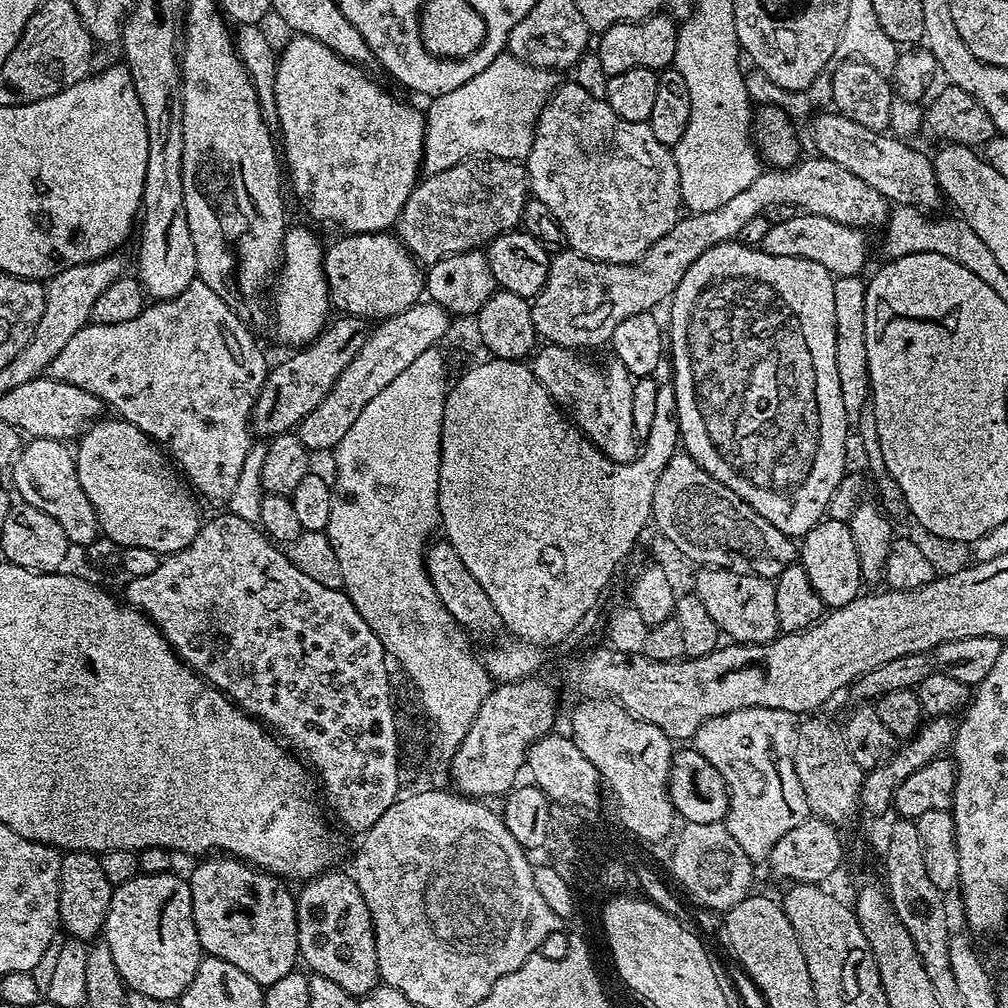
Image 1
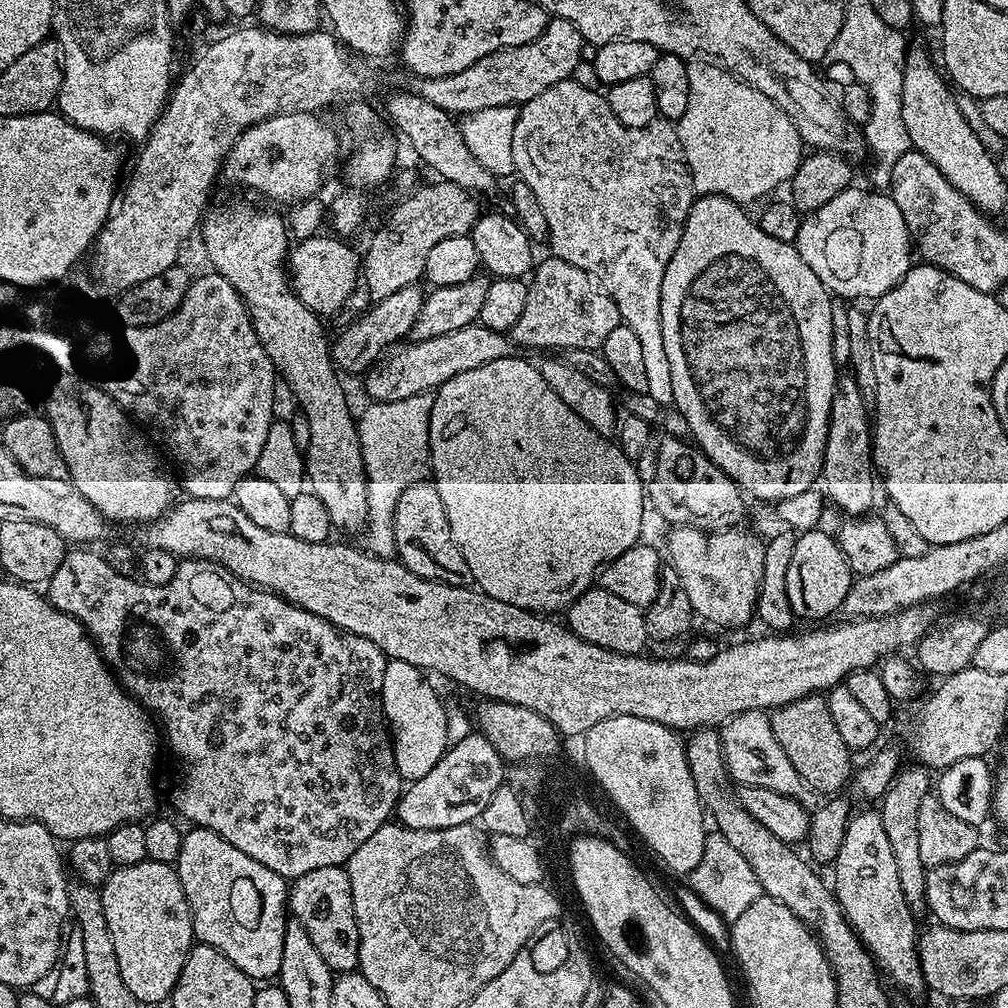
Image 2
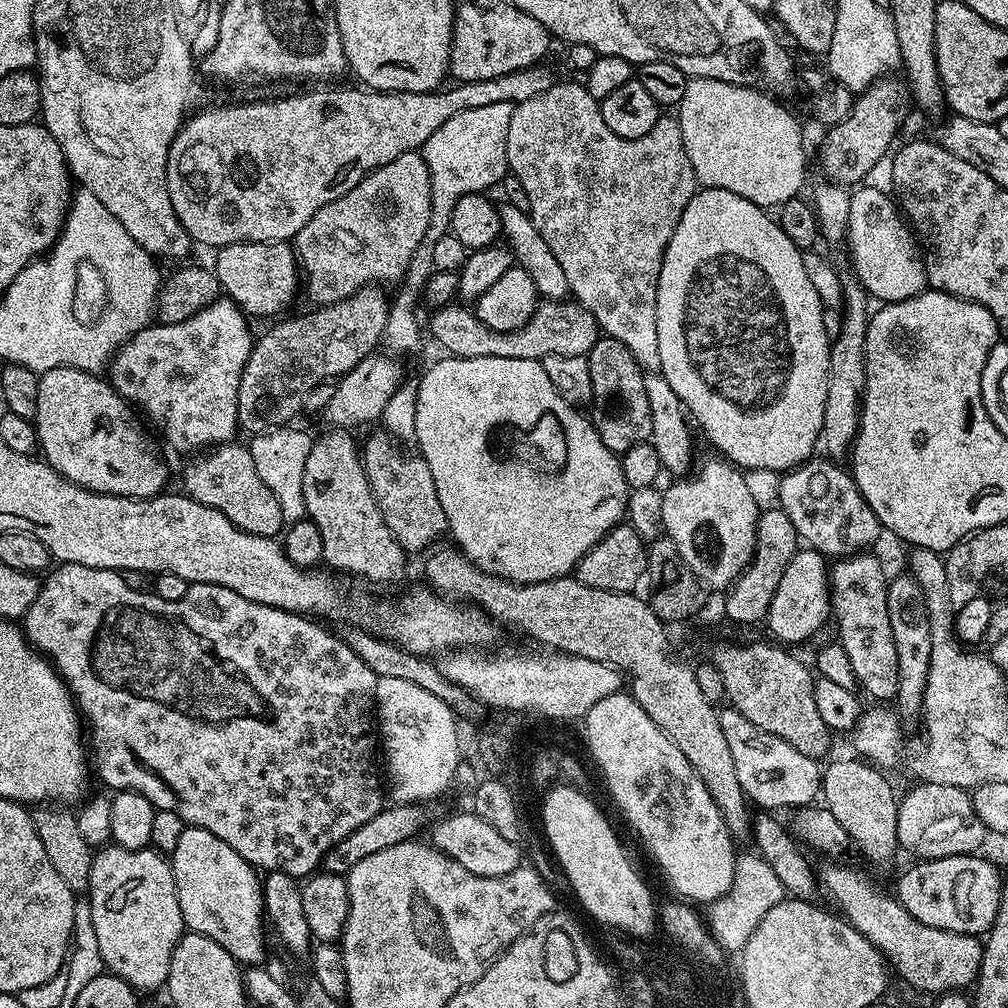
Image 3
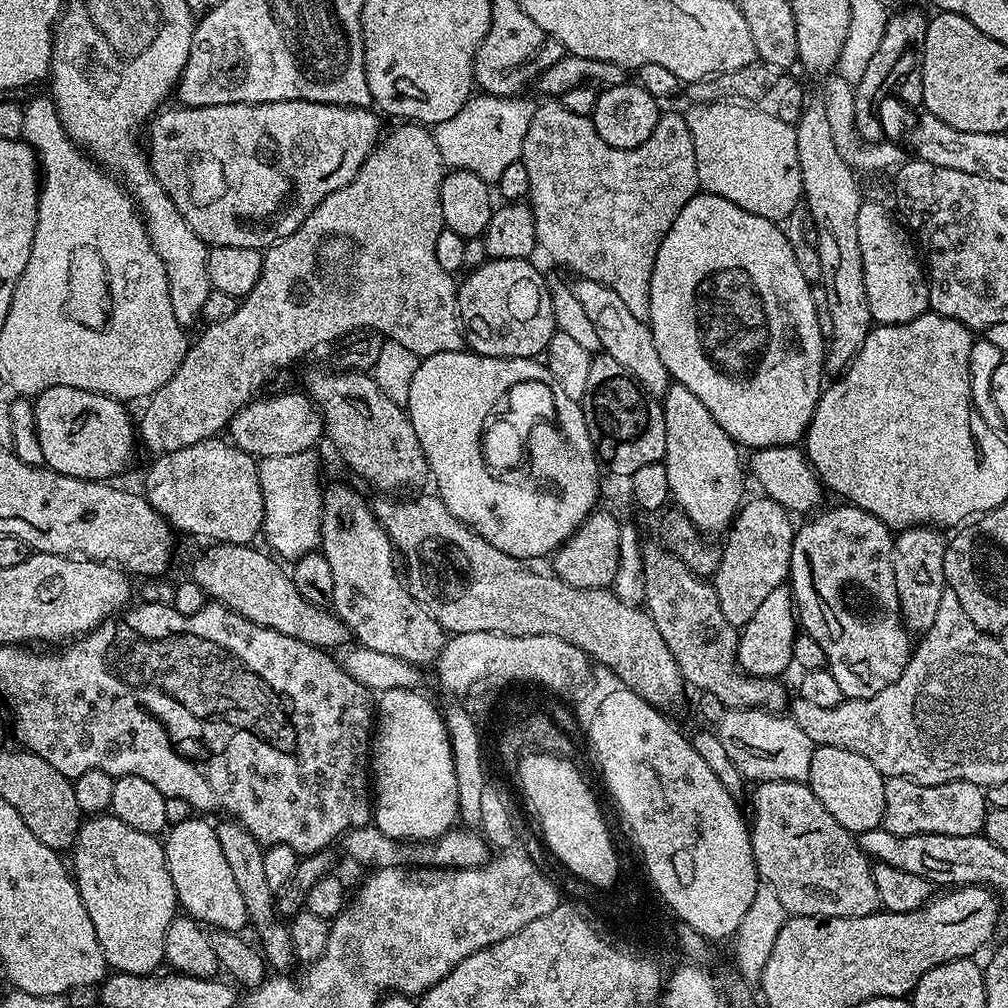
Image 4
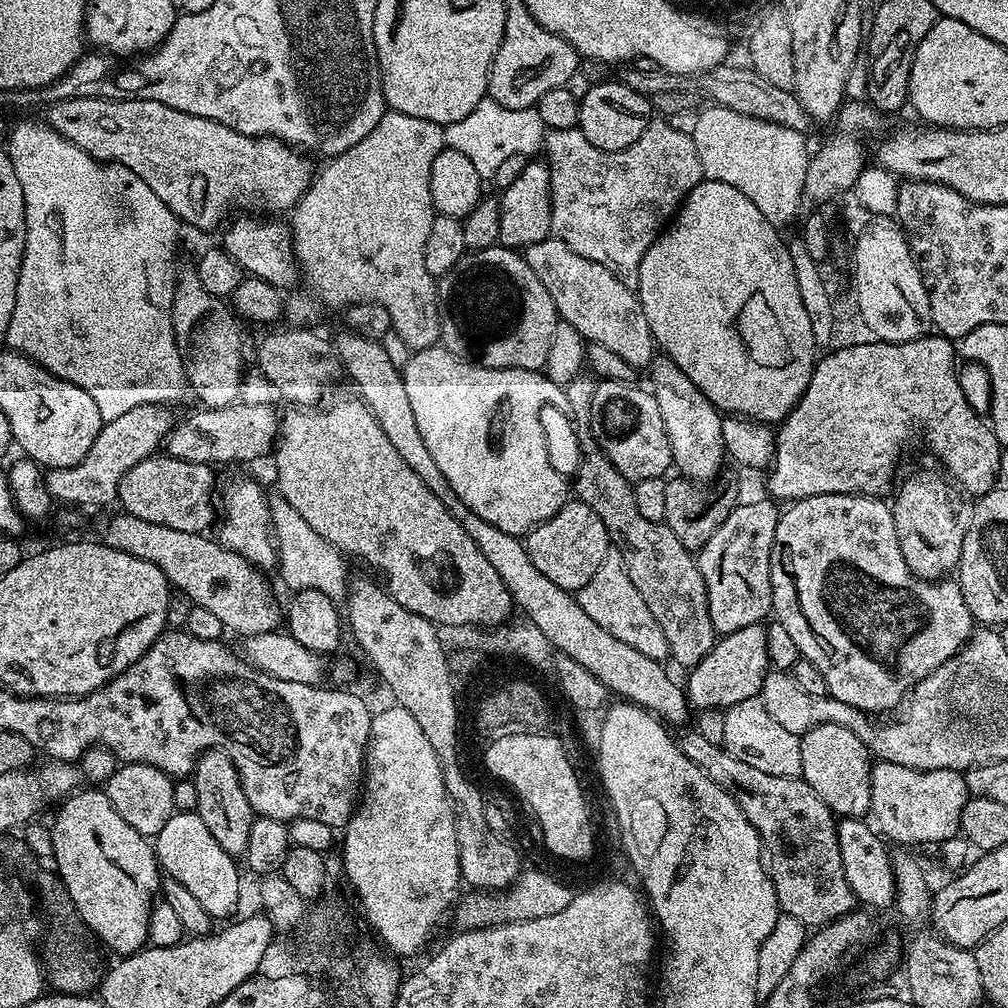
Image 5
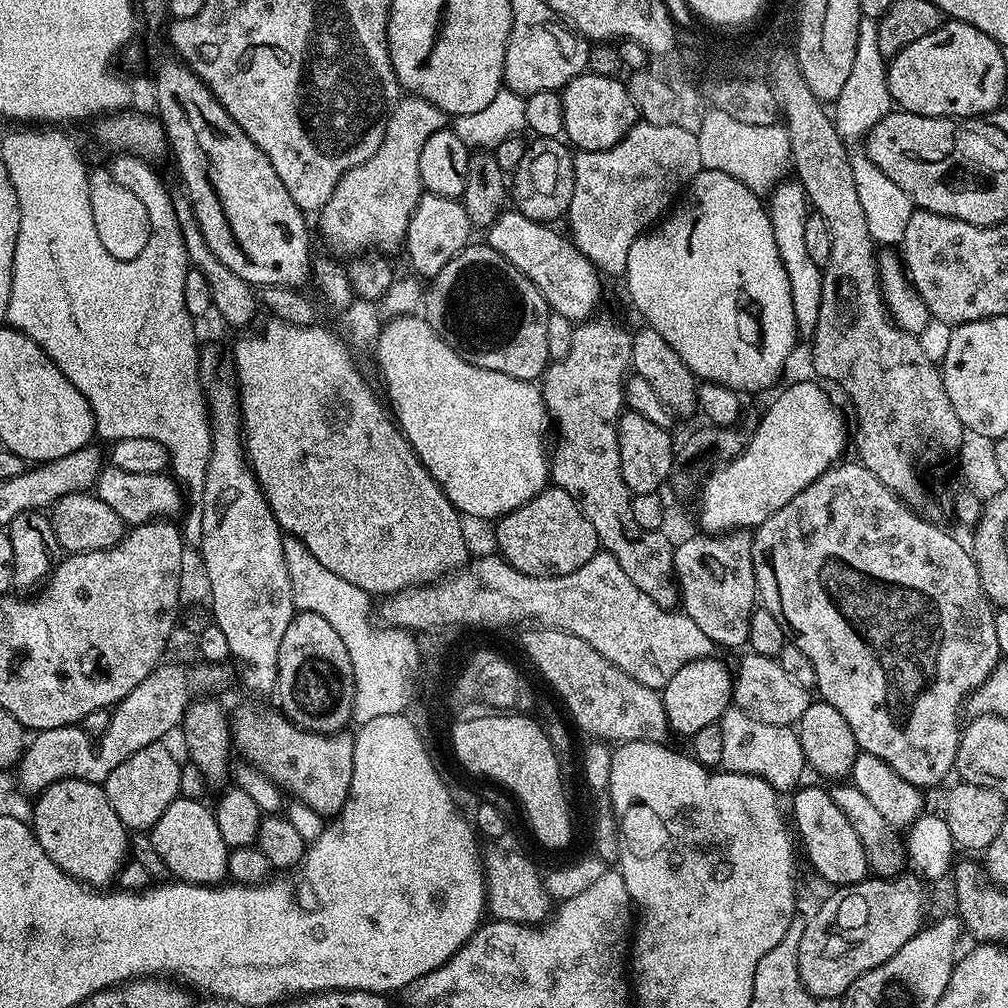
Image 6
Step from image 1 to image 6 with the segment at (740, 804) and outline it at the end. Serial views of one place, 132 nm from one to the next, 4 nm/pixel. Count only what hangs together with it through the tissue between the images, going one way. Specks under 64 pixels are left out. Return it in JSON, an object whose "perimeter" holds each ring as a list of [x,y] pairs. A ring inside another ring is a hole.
{"perimeter":[[[735,706],[728,707],[718,722],[722,726],[723,771],[741,772],[762,778],[780,794],[791,793],[803,781],[800,779],[806,773],[806,761],[799,735],[791,727],[758,722]]]}

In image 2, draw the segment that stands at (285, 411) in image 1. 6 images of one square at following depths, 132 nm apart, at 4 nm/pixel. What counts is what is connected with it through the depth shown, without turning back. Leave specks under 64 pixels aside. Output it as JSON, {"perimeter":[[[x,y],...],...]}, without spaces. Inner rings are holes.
{"perimeter":[[[415,283],[402,286],[402,290],[394,290],[390,298],[375,301],[369,312],[362,313],[353,324],[346,325],[337,334],[336,340],[334,336],[330,344],[330,355],[337,369],[367,373],[389,349],[399,345],[411,333],[414,322],[418,322],[418,314],[422,314],[426,292],[420,287],[419,283]]]}

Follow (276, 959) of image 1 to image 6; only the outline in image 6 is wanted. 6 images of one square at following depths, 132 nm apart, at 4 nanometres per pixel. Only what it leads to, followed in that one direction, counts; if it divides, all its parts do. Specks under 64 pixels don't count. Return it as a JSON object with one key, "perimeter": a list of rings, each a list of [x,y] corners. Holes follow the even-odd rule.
{"perimeter":[[[180,796],[170,802],[170,806],[166,806],[166,814],[158,818],[158,822],[150,829],[150,835],[154,850],[158,850],[158,858],[166,862],[169,873],[177,881],[215,886],[228,876],[230,849],[218,831],[215,811],[206,805],[204,800],[191,800]]]}

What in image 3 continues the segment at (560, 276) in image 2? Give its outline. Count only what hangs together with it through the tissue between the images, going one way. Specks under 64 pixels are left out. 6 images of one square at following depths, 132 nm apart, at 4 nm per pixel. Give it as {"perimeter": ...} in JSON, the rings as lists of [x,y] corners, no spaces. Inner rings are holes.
{"perimeter":[[[545,300],[537,303],[534,314],[526,326],[518,330],[503,332],[490,330],[476,316],[459,303],[453,302],[444,308],[437,308],[432,315],[432,336],[445,348],[449,357],[462,358],[526,358],[544,361],[547,356],[587,356],[598,338],[596,320],[582,305],[567,300]]]}

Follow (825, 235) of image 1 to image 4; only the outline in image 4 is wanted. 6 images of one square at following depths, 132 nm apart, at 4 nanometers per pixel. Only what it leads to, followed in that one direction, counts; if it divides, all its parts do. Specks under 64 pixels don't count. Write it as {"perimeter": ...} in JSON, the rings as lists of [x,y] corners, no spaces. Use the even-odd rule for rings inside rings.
{"perimeter":[[[866,200],[858,212],[858,238],[862,250],[863,280],[867,298],[873,301],[875,321],[904,324],[926,312],[929,309],[927,277],[909,231],[894,220],[884,205]]]}

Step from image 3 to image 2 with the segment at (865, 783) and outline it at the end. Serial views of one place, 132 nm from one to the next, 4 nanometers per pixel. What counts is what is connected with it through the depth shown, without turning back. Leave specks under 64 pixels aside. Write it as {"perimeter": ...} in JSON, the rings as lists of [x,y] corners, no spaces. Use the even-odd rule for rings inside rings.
{"perimeter":[[[872,810],[872,812],[860,812],[851,817],[849,819],[848,825],[846,826],[846,834],[842,838],[842,846],[838,850],[838,854],[836,855],[834,861],[834,869],[836,868],[836,884],[834,880],[834,891],[836,894],[836,900],[842,906],[842,910],[844,911],[844,916],[848,919],[848,924],[855,930],[857,934],[860,936],[860,940],[863,942],[864,947],[868,949],[869,952],[872,953],[881,973],[885,977],[888,976],[892,979],[892,984],[896,988],[901,988],[902,991],[905,992],[903,994],[908,998],[917,998],[916,996],[920,996],[923,992],[926,992],[926,985],[924,982],[924,975],[922,974],[922,966],[920,965],[920,949],[918,947],[918,927],[916,928],[916,920],[917,917],[910,910],[910,906],[906,906],[906,897],[902,894],[902,885],[898,878],[898,865],[894,858],[894,850],[890,847],[890,841],[886,838],[886,829],[882,826],[882,818],[880,817],[879,811]]]}

